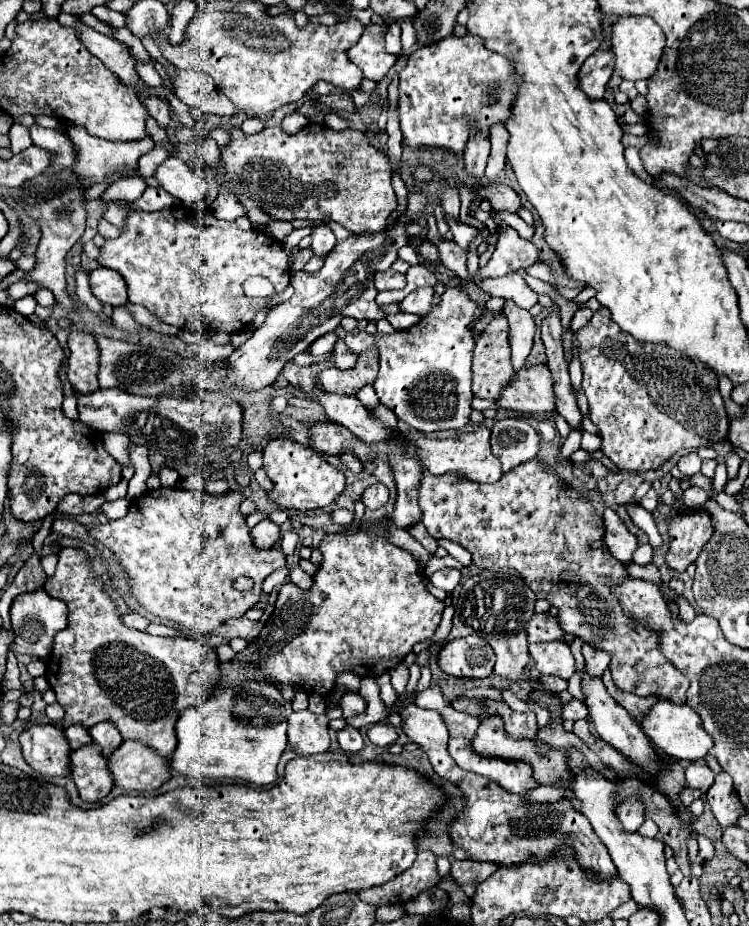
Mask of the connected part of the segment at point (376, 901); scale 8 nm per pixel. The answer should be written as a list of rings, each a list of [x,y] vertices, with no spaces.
[[[419,849],[415,863],[409,867],[409,871],[397,875],[385,885],[371,887],[365,891],[359,891],[361,901],[371,905],[387,905],[387,903],[405,903],[413,897],[417,897],[421,891],[435,887],[441,881],[435,869],[435,855],[433,851]]]

